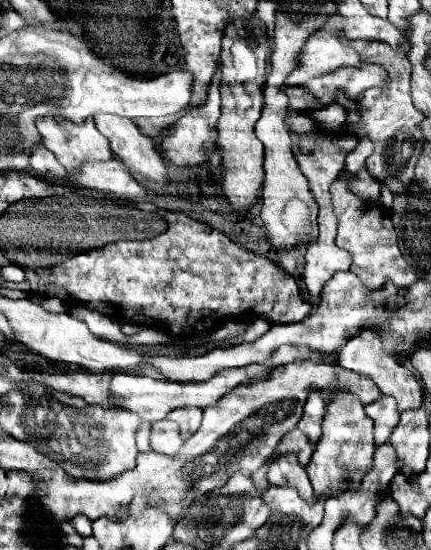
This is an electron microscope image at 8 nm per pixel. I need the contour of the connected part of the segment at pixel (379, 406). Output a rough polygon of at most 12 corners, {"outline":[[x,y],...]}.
{"outline":[[382,397],[366,407],[376,445],[388,441],[400,421],[396,401]]}

